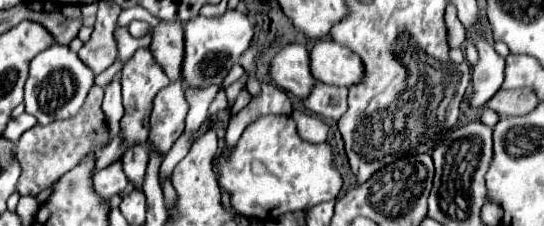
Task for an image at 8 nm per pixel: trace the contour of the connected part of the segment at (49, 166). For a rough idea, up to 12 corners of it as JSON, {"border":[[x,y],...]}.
{"border":[[104,89],[76,117],[16,143],[20,195],[38,195],[106,143]]}

